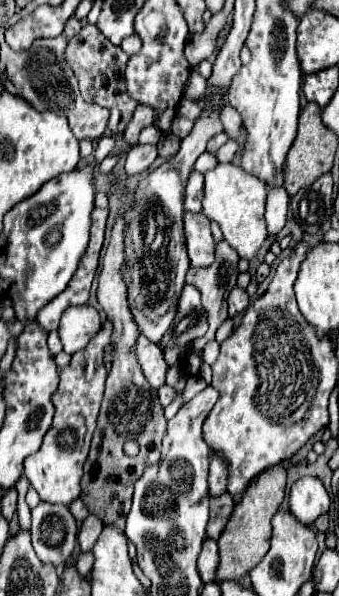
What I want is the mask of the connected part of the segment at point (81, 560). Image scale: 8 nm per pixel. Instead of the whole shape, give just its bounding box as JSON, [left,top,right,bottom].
[76,552,92,578]

